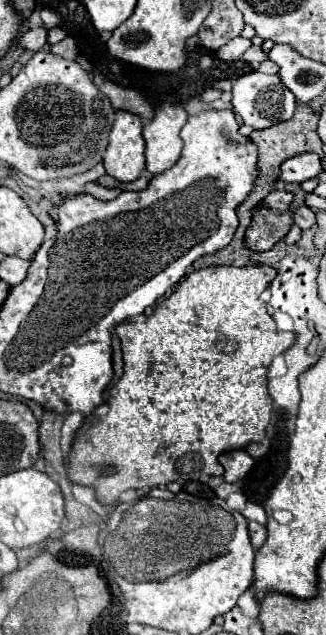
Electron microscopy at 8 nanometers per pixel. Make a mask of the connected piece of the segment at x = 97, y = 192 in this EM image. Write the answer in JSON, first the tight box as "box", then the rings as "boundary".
{"box":[85,181,123,201],"boundary":[[[97,181],[87,183],[85,191],[91,193],[93,197],[97,197],[97,199],[103,199],[103,201],[111,201],[111,199],[115,199],[115,195],[123,193],[123,189],[119,189],[119,187],[105,187],[105,185],[99,185]]]}

